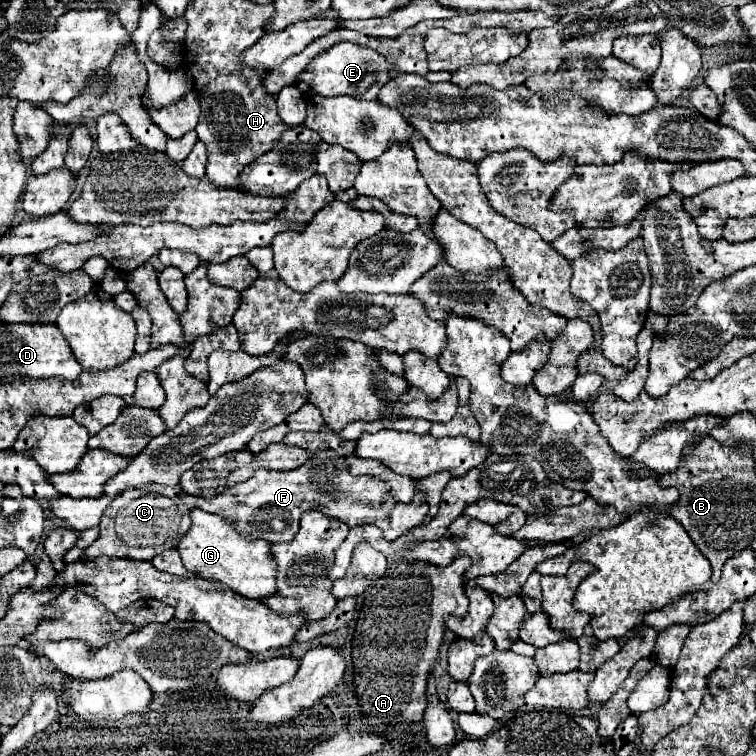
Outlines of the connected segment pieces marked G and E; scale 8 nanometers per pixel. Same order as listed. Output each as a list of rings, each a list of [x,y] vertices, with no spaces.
[[[193,510],[191,528],[179,542],[177,550],[187,570],[191,570],[201,578],[219,580],[239,596],[251,600],[263,600],[267,596],[273,596],[277,590],[275,586],[277,564],[271,556],[271,544],[263,540],[251,540],[247,536],[239,536],[235,530],[231,530],[229,522],[223,522],[223,518],[215,514]]]
[[[335,44],[327,52],[315,56],[307,68],[299,74],[297,86],[301,92],[307,94],[321,94],[321,96],[353,96],[359,100],[375,100],[379,88],[389,80],[389,68],[385,58],[369,48],[357,46],[357,44]]]

